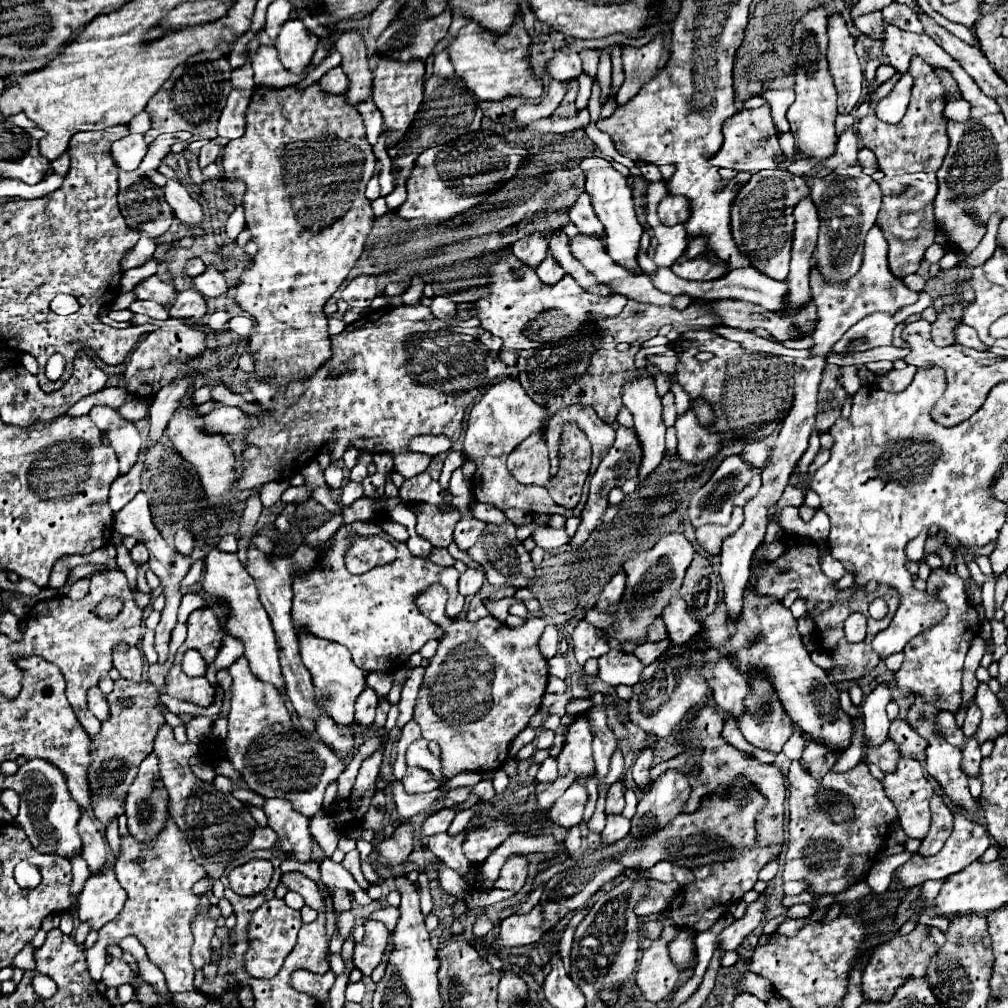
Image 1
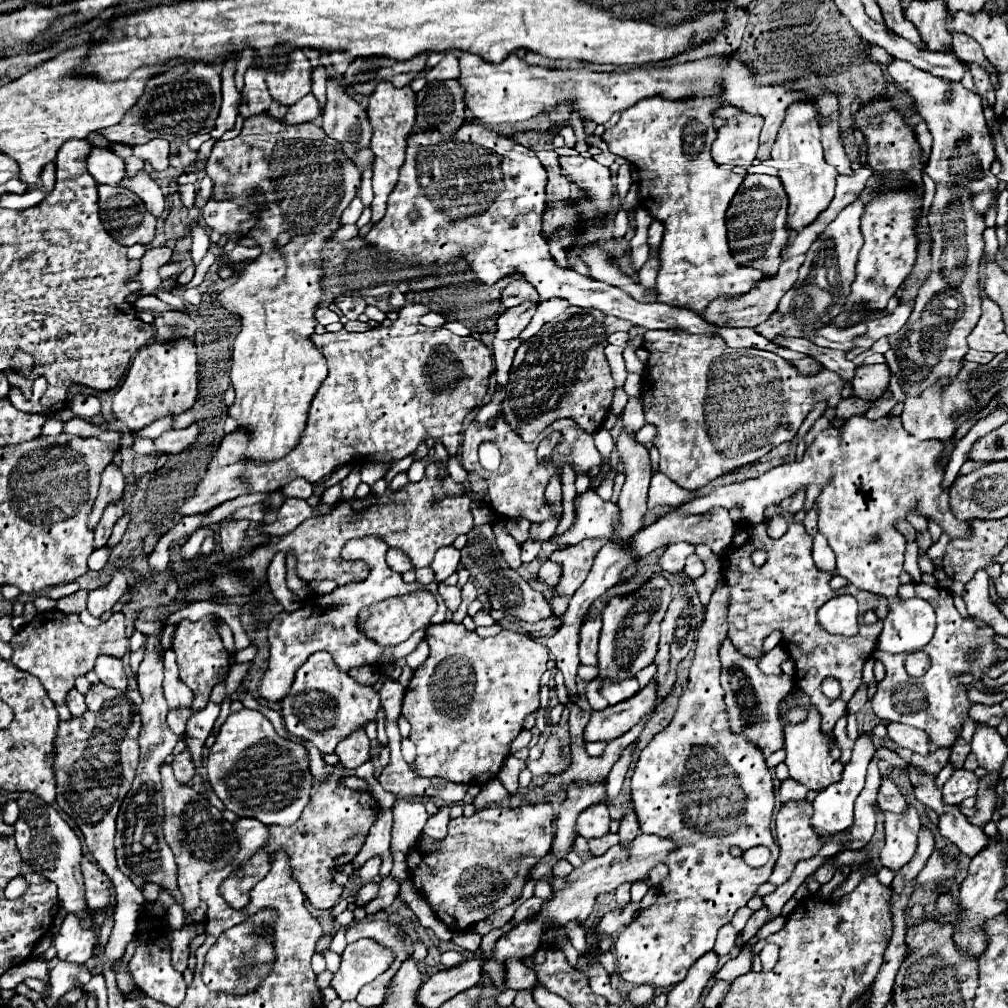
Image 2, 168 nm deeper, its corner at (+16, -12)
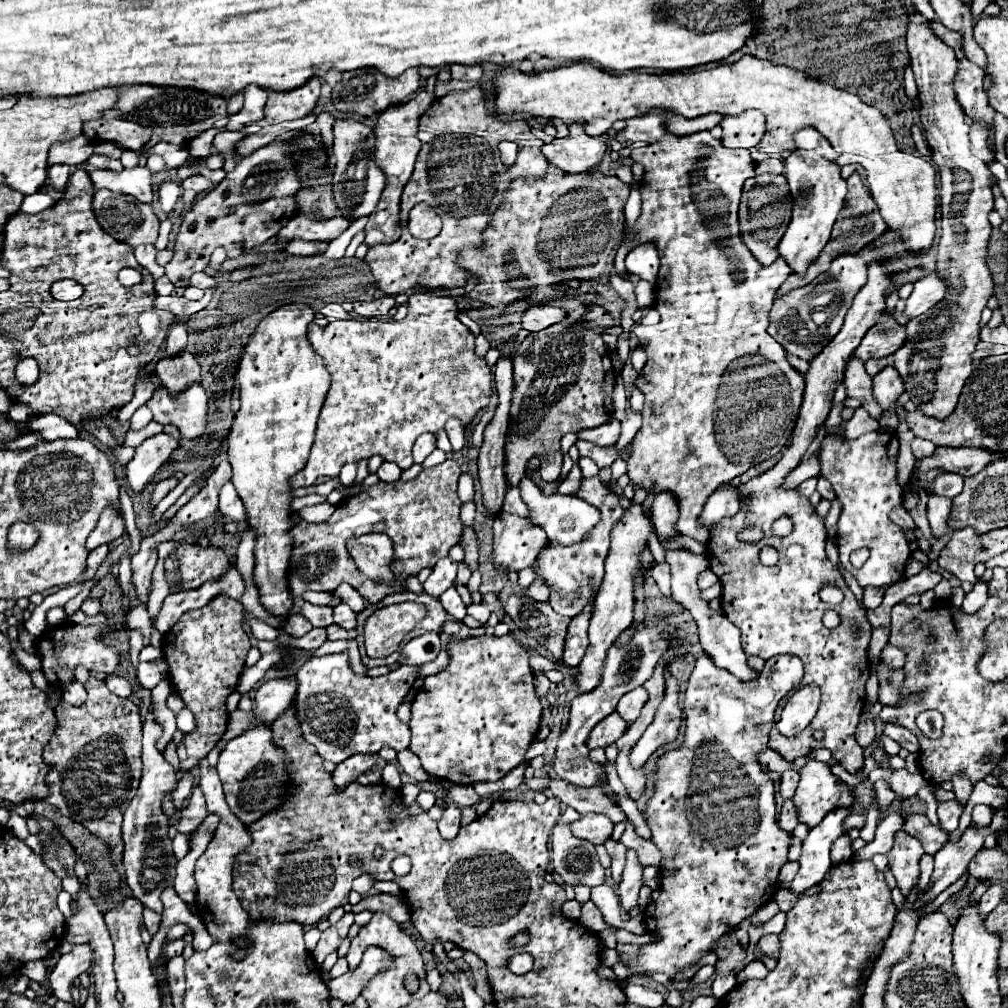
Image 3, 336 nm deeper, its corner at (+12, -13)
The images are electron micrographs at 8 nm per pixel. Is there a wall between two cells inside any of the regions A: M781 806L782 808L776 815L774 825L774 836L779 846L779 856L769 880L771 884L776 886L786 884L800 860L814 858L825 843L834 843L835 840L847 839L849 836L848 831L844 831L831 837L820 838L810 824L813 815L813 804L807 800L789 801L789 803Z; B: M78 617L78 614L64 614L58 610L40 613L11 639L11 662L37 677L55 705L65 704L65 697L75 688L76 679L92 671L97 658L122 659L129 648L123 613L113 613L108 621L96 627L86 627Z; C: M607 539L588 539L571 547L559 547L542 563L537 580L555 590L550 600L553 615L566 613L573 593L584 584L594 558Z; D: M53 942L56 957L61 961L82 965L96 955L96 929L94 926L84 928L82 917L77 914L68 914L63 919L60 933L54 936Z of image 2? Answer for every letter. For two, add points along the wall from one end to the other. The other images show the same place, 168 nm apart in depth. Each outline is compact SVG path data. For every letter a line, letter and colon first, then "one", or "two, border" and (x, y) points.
A: one
B: one
C: two, border (548, 560), (557, 562), (561, 566), (561, 574), (554, 587), (555, 589)
D: one

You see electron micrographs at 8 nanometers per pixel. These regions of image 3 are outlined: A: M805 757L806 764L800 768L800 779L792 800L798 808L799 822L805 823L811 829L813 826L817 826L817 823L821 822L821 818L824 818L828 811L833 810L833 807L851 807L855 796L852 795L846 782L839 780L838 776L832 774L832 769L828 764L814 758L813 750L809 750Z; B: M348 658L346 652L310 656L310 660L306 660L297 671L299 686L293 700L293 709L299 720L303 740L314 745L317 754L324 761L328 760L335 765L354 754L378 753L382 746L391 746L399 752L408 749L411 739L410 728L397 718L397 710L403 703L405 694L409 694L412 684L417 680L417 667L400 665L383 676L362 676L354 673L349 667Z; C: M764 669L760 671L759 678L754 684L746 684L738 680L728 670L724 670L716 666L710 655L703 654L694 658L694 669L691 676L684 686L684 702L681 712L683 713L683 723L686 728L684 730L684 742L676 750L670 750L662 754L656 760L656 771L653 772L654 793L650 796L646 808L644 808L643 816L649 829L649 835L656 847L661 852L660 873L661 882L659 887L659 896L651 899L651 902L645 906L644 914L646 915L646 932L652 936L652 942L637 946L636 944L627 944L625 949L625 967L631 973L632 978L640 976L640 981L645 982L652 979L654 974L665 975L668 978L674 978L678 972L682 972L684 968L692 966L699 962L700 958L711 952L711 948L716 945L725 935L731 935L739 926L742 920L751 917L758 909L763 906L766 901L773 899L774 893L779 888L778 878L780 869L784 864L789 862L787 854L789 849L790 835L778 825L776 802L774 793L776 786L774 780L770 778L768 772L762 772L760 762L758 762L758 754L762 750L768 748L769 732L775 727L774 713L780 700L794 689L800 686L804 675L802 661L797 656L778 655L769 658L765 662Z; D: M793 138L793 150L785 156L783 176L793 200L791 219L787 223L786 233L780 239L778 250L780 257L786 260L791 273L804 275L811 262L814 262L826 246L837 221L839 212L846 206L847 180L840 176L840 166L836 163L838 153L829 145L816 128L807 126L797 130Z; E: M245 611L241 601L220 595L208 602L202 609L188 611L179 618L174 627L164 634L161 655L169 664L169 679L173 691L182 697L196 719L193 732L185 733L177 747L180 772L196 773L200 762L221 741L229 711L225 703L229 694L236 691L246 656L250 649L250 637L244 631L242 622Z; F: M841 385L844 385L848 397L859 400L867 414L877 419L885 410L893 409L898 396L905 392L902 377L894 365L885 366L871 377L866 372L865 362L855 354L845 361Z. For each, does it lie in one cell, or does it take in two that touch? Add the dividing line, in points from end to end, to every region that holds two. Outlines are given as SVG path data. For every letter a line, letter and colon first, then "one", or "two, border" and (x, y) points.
A: one
B: one
C: one
D: one
E: one
F: two, border (872, 377), (872, 397), (884, 411)

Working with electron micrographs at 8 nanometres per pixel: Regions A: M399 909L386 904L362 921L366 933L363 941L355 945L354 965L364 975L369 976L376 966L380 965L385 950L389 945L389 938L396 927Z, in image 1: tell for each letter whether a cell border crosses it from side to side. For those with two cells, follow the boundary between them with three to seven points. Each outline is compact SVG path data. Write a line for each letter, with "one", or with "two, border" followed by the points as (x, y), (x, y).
A: two, border (368, 919), (379, 920), (390, 934)

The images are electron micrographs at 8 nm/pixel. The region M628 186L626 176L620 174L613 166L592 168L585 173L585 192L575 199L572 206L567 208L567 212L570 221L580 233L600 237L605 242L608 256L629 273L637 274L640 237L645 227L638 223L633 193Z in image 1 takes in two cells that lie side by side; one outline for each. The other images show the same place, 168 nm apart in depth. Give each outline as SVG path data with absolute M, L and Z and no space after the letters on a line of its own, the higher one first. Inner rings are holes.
M613 166L592 168L585 173L585 193L589 195L594 212L604 226L604 242L608 256L617 265L627 269L629 273L637 274L639 270L640 237L642 237L645 227L638 223L636 205L632 197L633 193L628 186L626 176L620 174Z
M583 192L575 199L572 206L567 208L568 217L580 233L591 234L605 240L604 226L596 216L590 197Z

